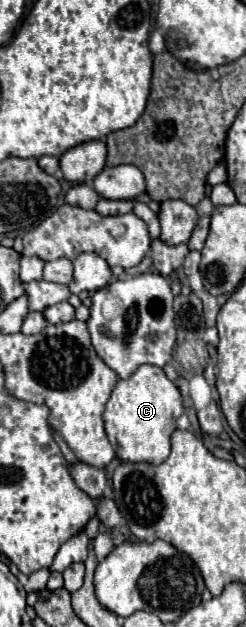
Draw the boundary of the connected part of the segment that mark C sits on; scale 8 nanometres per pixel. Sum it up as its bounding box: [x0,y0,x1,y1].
[104,364,182,462]

